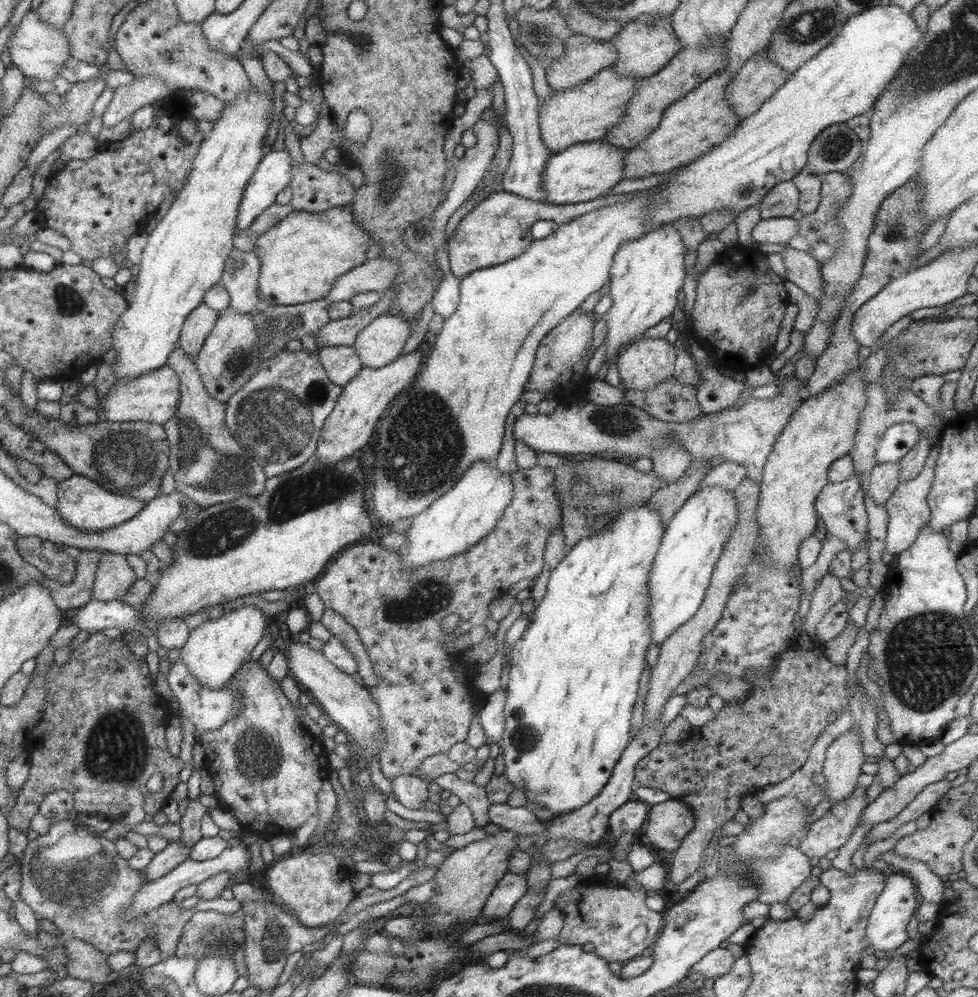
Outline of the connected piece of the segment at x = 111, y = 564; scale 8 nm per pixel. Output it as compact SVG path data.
M103 553L98 560L90 598L102 601L120 600L120 596L135 579L124 555Z

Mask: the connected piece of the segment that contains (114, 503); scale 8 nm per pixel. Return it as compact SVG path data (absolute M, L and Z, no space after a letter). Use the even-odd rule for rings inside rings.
M77 473L58 483L57 500L56 509L60 517L71 527L81 529L81 532L101 532L113 528L133 518L146 505L145 501L109 492L98 482Z

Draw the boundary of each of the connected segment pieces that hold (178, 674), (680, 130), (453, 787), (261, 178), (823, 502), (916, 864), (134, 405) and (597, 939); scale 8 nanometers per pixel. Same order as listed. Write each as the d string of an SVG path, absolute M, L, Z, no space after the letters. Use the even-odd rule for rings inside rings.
M179 658L169 665L166 675L168 688L175 696L178 706L179 718L183 727L183 738L181 738L179 760L184 766L191 765L191 756L194 744L197 744L197 732L205 732L205 730L213 730L219 728L223 722L236 715L240 707L240 692L236 688L230 690L208 689L198 683L198 680L190 674L185 663Z
M727 71L716 73L702 80L691 92L674 100L662 112L661 120L649 136L637 146L624 151L623 178L643 178L652 174L671 172L680 168L698 156L710 151L710 148L727 140L740 123L740 116L728 105L724 95L726 86L734 77Z
M448 773L434 779L442 790L451 792L462 804L465 804L473 816L475 828L489 823L489 800L483 786L475 786L466 774Z
M270 150L261 157L255 172L249 177L239 201L235 230L246 230L251 221L275 202L277 194L292 179L291 158L283 150Z
M854 472L847 480L841 482L832 483L827 481L827 484L821 488L814 500L814 509L820 521L820 531L845 541L846 549L852 553L859 543L867 537L868 518L864 509L863 497L864 492L861 490L860 480Z
M891 849L878 854L876 859L883 860L891 867L904 873L915 884L920 900L930 903L942 903L944 883L937 877L925 863L910 856L898 855Z
M163 365L142 375L125 380L119 379L113 383L109 392L101 398L99 412L106 421L143 421L162 425L177 411L177 402L179 402L177 375L167 365Z
M593 875L558 895L553 909L561 911L564 916L563 928L559 934L561 943L581 945L585 942L593 944L592 952L607 962L621 962L639 957L654 943L661 930L661 915L645 906L647 890L629 891L622 886L605 887L602 876ZM614 924L614 929L609 927ZM635 926L645 926L646 936L638 944L628 939Z

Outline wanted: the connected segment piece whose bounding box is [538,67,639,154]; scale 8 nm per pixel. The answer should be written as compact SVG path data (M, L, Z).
M607 67L589 77L581 84L565 90L553 90L551 97L538 107L538 127L540 128L541 140L552 154L565 150L572 144L599 141L604 138L604 134L613 128L622 117L625 105L631 100L636 92L639 80L636 78L620 75L614 71L613 67Z

